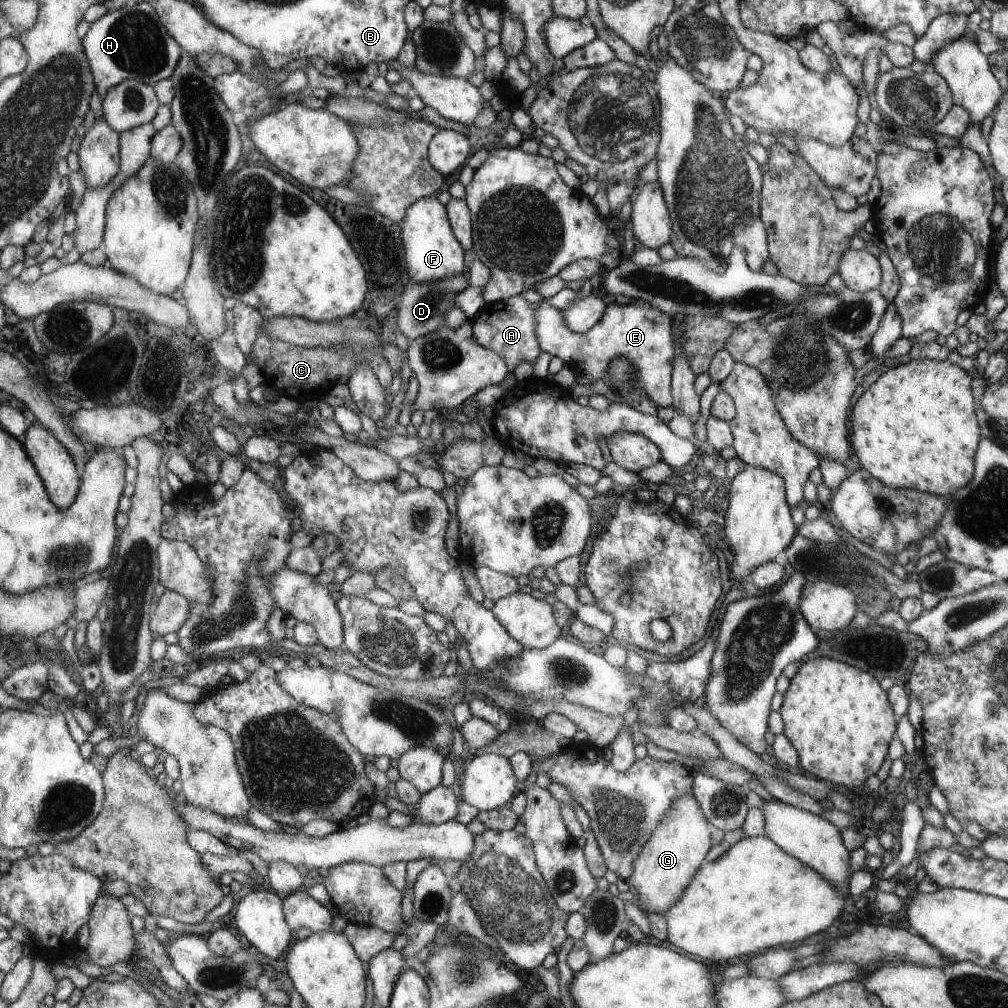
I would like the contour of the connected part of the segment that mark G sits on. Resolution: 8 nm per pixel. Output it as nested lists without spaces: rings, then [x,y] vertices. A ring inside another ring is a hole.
[[[684,794],[672,802],[672,808],[668,808],[662,822],[652,832],[651,839],[640,851],[634,874],[627,881],[629,889],[634,888],[638,892],[638,900],[648,912],[664,916],[668,908],[683,899],[684,891],[713,846],[710,838],[712,830],[714,827],[710,826],[710,821],[703,815],[694,795]]]

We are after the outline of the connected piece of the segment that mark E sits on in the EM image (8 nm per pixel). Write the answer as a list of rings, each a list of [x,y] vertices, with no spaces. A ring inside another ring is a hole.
[[[548,300],[535,302],[539,313],[538,334],[543,349],[553,357],[558,357],[574,376],[585,376],[591,382],[611,378],[611,366],[616,360],[630,360],[636,366],[636,378],[626,384],[628,391],[642,392],[658,408],[666,408],[674,402],[671,393],[671,379],[677,359],[674,329],[671,317],[655,305],[644,300],[631,300],[618,304],[613,300],[608,310],[594,327],[585,333],[572,332],[561,310],[552,306]]]

